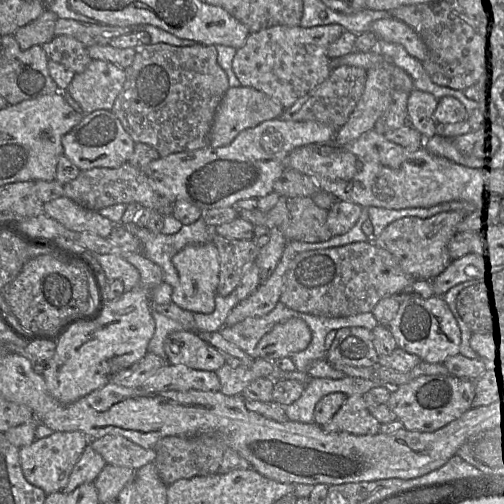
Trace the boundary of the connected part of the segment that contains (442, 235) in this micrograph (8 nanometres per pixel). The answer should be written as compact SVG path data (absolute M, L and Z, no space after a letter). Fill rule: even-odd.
M449 211L438 213L426 219L414 216L404 217L390 223L372 241L378 247L390 252L398 261L401 269L414 279L432 280L451 263L448 244L457 233L457 225L464 216L457 211Z

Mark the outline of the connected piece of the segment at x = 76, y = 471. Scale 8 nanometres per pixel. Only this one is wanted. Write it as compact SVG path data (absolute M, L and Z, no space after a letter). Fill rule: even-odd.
M88 444L72 469L68 483L62 491L70 493L81 484L94 483L105 465L103 457Z

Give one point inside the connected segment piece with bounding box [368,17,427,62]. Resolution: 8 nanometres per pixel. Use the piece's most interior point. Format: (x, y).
(390, 30)

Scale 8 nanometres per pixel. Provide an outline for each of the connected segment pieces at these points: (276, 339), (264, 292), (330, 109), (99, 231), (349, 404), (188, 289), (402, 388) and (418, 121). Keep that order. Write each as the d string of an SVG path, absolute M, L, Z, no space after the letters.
M291 318L276 324L257 344L258 357L269 361L291 357L308 347L312 332L300 318Z
M287 244L273 273L252 294L238 302L228 314L225 326L233 326L246 318L264 316L275 308L280 301L286 272L296 254Z
M339 66L333 68L328 78L299 99L290 108L284 109L279 117L282 120L302 122L314 121L339 130L354 111L362 96L366 80L366 71L359 67Z
M65 196L45 203L44 213L68 230L89 232L102 238L110 235L114 225L97 211L84 208Z
M361 394L348 396L332 419L322 426L328 432L348 432L354 435L375 435L381 423L369 412Z
M214 242L187 245L173 256L172 263L178 273L178 284L172 288L171 301L183 310L212 313L215 309L220 270L219 253Z
M423 375L399 385L391 392L388 406L410 431L434 432L472 408L475 386L468 378L454 375Z
M412 90L408 94L407 112L410 126L416 129L423 138L431 138L435 134L436 123L432 115L437 107L438 99L427 92Z

